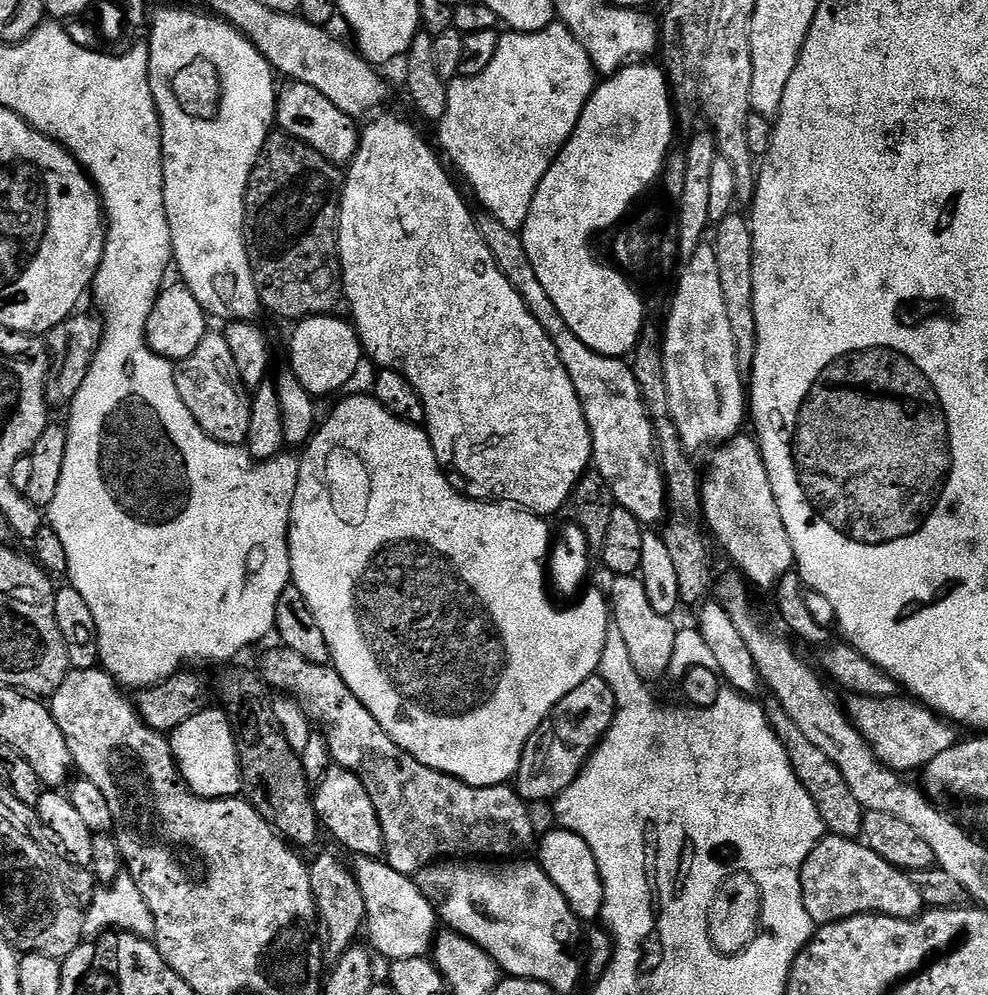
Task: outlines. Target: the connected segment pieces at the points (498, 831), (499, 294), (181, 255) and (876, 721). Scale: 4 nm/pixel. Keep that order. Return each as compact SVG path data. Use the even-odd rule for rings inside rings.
M283 646L275 647L276 648L270 649L269 652L265 654L264 661L260 664L261 669L259 668L259 671L262 673L264 683L268 685L269 689L275 690L277 693L295 696L296 701L300 703L308 719L312 721L313 725L315 725L319 731L324 733L326 742L330 746L330 754L332 755L335 767L350 770L362 782L362 786L366 786L366 794L370 794L370 802L374 802L374 810L378 814L378 822L382 826L386 863L394 870L398 870L398 874L415 877L416 873L420 872L427 864L434 864L443 861L445 858L520 858L528 854L524 852L533 851L534 845L538 840L538 835L531 825L531 818L528 813L529 805L517 794L515 787L509 786L508 784L470 786L458 778L448 776L444 772L439 772L430 766L426 766L422 762L418 762L409 752L397 746L397 744L388 737L386 730L382 730L382 726L378 726L374 714L370 714L370 710L366 710L366 706L362 706L362 702L358 702L358 698L350 690L350 686L346 686L346 682L337 674L335 668L328 664L311 664L310 662L306 662L306 658L298 658L298 654L294 654L288 648Z
M379 116L375 117L377 120L368 129L365 127L361 131L360 149L356 151L352 163L347 165L340 193L338 243L342 296L346 304L352 307L350 320L355 327L356 335L360 337L361 349L373 364L384 370L402 373L410 382L410 386L414 386L414 390L424 403L426 431L434 446L434 454L445 469L453 468L469 484L469 488L466 488L469 497L481 502L511 504L523 508L525 512L533 512L541 518L552 518L559 508L561 511L567 505L577 482L584 477L584 473L589 471L592 464L592 435L580 399L574 390L574 382L570 382L570 374L566 374L556 347L552 345L552 339L548 337L546 330L542 330L542 326L530 314L514 286L510 286L502 270L498 270L498 262L494 262L494 254L490 254L480 233L477 217L472 217L463 194L448 177L449 169L438 155L437 149L432 149L402 117Z
M164 8L156 17L154 15L151 17L152 37L147 37L146 40L148 45L148 81L150 82L150 90L154 94L154 102L160 115L160 129L162 130L166 218L170 222L175 271L176 268L180 271L179 279L188 287L190 294L194 294L194 298L198 298L204 311L208 313L209 317L216 319L217 316L218 319L224 320L223 322L252 322L257 319L255 316L262 312L262 305L256 283L252 277L248 247L244 244L244 199L250 174L254 170L256 160L260 157L262 146L268 141L276 124L278 83L276 84L275 78L272 77L274 75L272 65L237 28L233 28L227 20L215 14L204 12L191 12L188 8Z
M900 694L890 698L849 695L847 699L848 719L864 735L864 741L871 746L876 759L894 772L919 773L930 762L934 762L938 754L943 754L958 743L957 725L937 716L932 709L924 707L915 699Z

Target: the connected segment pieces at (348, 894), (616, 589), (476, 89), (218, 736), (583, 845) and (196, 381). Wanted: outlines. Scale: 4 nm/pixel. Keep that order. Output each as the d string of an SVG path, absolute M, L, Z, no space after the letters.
M324 852L310 864L310 886L314 890L316 913L326 929L326 952L329 957L338 958L344 951L357 943L359 934L366 924L366 902L352 873L349 861L339 856L341 853Z
M639 575L617 576L611 582L610 616L614 627L622 630L622 638L626 641L626 650L630 650L630 662L634 662L634 670L638 670L646 682L665 679L669 675L674 653L677 625L672 625L673 621L669 617L658 614L658 610L650 606L650 598L646 598L646 586Z
M554 22L550 27L543 28L540 32L521 34L519 32L509 31L507 34L501 35L500 41L498 42L498 54L494 54L494 62L490 62L490 66L486 66L486 70L482 70L482 74L478 74L477 76L460 76L448 84L446 114L438 122L441 144L439 144L439 147L442 149L442 152L442 147L444 147L445 153L443 152L443 155L446 157L447 163L453 169L456 167L464 175L464 180L472 187L472 192L476 195L477 202L484 207L483 211L487 215L493 216L498 222L502 222L502 226L506 226L506 230L520 232L523 229L524 223L526 222L526 214L530 214L530 202L534 198L534 194L538 190L542 178L546 178L550 166L558 158L558 154L563 150L565 142L574 134L574 130L578 126L578 118L582 114L586 102L592 97L592 92L596 89L597 83L598 73L592 67L586 50L570 34L570 30L566 25Z
M209 706L182 722L170 733L172 757L180 768L180 777L188 784L188 791L208 800L236 798L242 792L240 751L236 748L236 736L228 715L219 706Z
M555 828L541 837L537 854L540 867L554 882L558 890L562 891L571 912L575 914L576 918L582 922L597 921L603 913L605 886L589 843L584 838L579 838L578 834L574 834L572 831Z
M216 330L209 331L202 338L198 350L194 350L190 358L179 361L175 370L178 394L182 402L186 402L186 410L194 414L198 426L202 426L206 435L223 444L243 445L250 434L252 402L249 389L240 380L234 354L230 354L230 346L226 346L223 334Z

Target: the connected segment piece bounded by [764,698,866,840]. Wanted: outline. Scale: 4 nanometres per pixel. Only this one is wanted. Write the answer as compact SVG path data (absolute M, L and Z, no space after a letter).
M776 699L768 700L764 704L767 720L779 741L782 742L796 777L814 799L814 804L818 806L819 816L822 818L825 829L833 836L841 836L847 840L857 839L863 830L866 809L858 802L858 798L854 798L850 786L846 786L846 778L842 778L842 770L838 770L838 766L834 766L834 762L830 762L830 758L826 758L826 754L819 750L806 734L802 733Z

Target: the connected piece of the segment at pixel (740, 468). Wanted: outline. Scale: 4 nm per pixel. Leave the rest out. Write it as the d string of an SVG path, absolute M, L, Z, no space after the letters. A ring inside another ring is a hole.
M747 434L735 436L733 440L719 445L711 453L712 461L708 464L708 473L706 471L703 473L700 489L702 520L706 528L708 524L707 531L709 533L712 531L716 535L716 540L724 547L725 554L741 568L739 571L743 579L749 585L757 584L760 588L772 590L787 572L793 571L796 563L794 546L790 546L790 534L786 534L786 522L782 522L782 514L778 510L778 502L770 486L760 445L751 435L748 436Z

